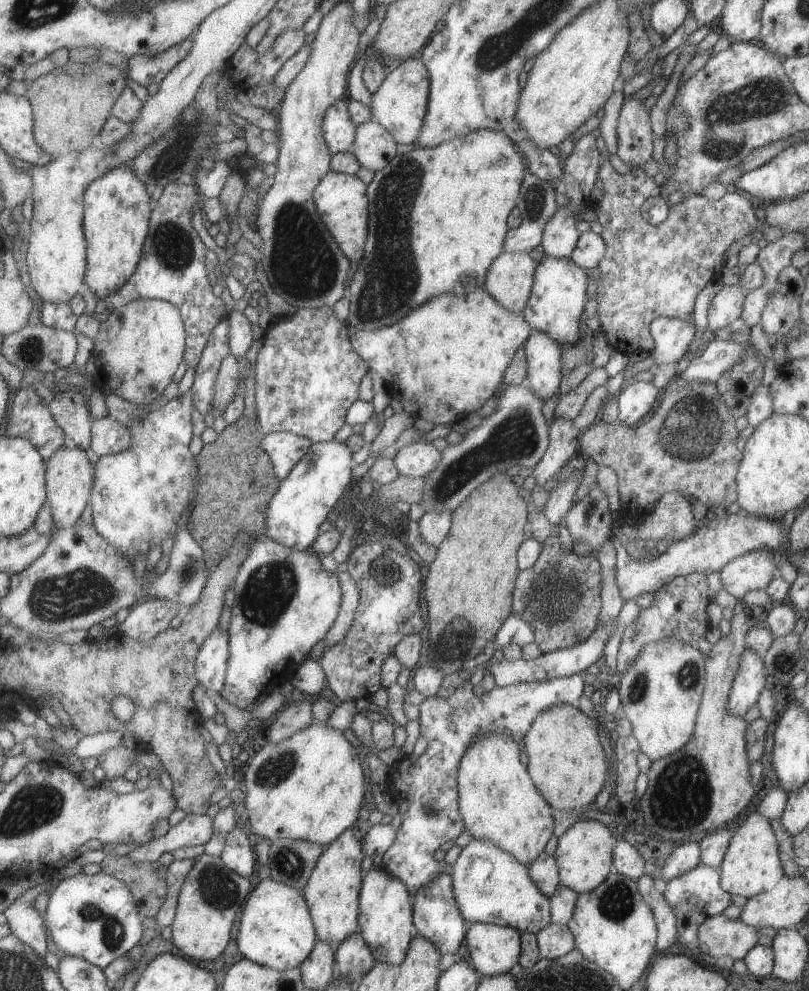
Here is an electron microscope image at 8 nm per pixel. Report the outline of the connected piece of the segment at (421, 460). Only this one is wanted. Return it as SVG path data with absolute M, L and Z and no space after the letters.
M419 440L397 450L395 463L400 475L427 477L440 459L441 452L432 443Z

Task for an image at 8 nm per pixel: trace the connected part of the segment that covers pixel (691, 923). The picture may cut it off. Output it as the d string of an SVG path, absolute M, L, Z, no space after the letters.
M700 863L692 870L683 872L666 883L663 895L666 897L667 903L677 916L677 931L679 934L679 942L682 942L688 950L694 952L696 960L708 960L710 966L718 968L722 964L716 964L714 957L708 956L699 945L699 928L700 925L708 918L717 914L722 914L728 906L732 905L730 900L731 894L726 892L721 885L721 872L718 868L712 868L707 864Z

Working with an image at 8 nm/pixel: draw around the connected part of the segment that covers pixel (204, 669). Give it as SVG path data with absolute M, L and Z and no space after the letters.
M216 627L198 651L195 667L199 683L211 693L224 690L229 659L229 632Z

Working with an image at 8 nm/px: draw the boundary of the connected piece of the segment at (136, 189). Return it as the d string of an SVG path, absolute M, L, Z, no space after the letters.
M129 164L120 165L98 177L85 190L83 227L87 242L87 269L83 282L84 289L90 288L98 300L116 293L136 272L149 231L150 191L135 177Z

